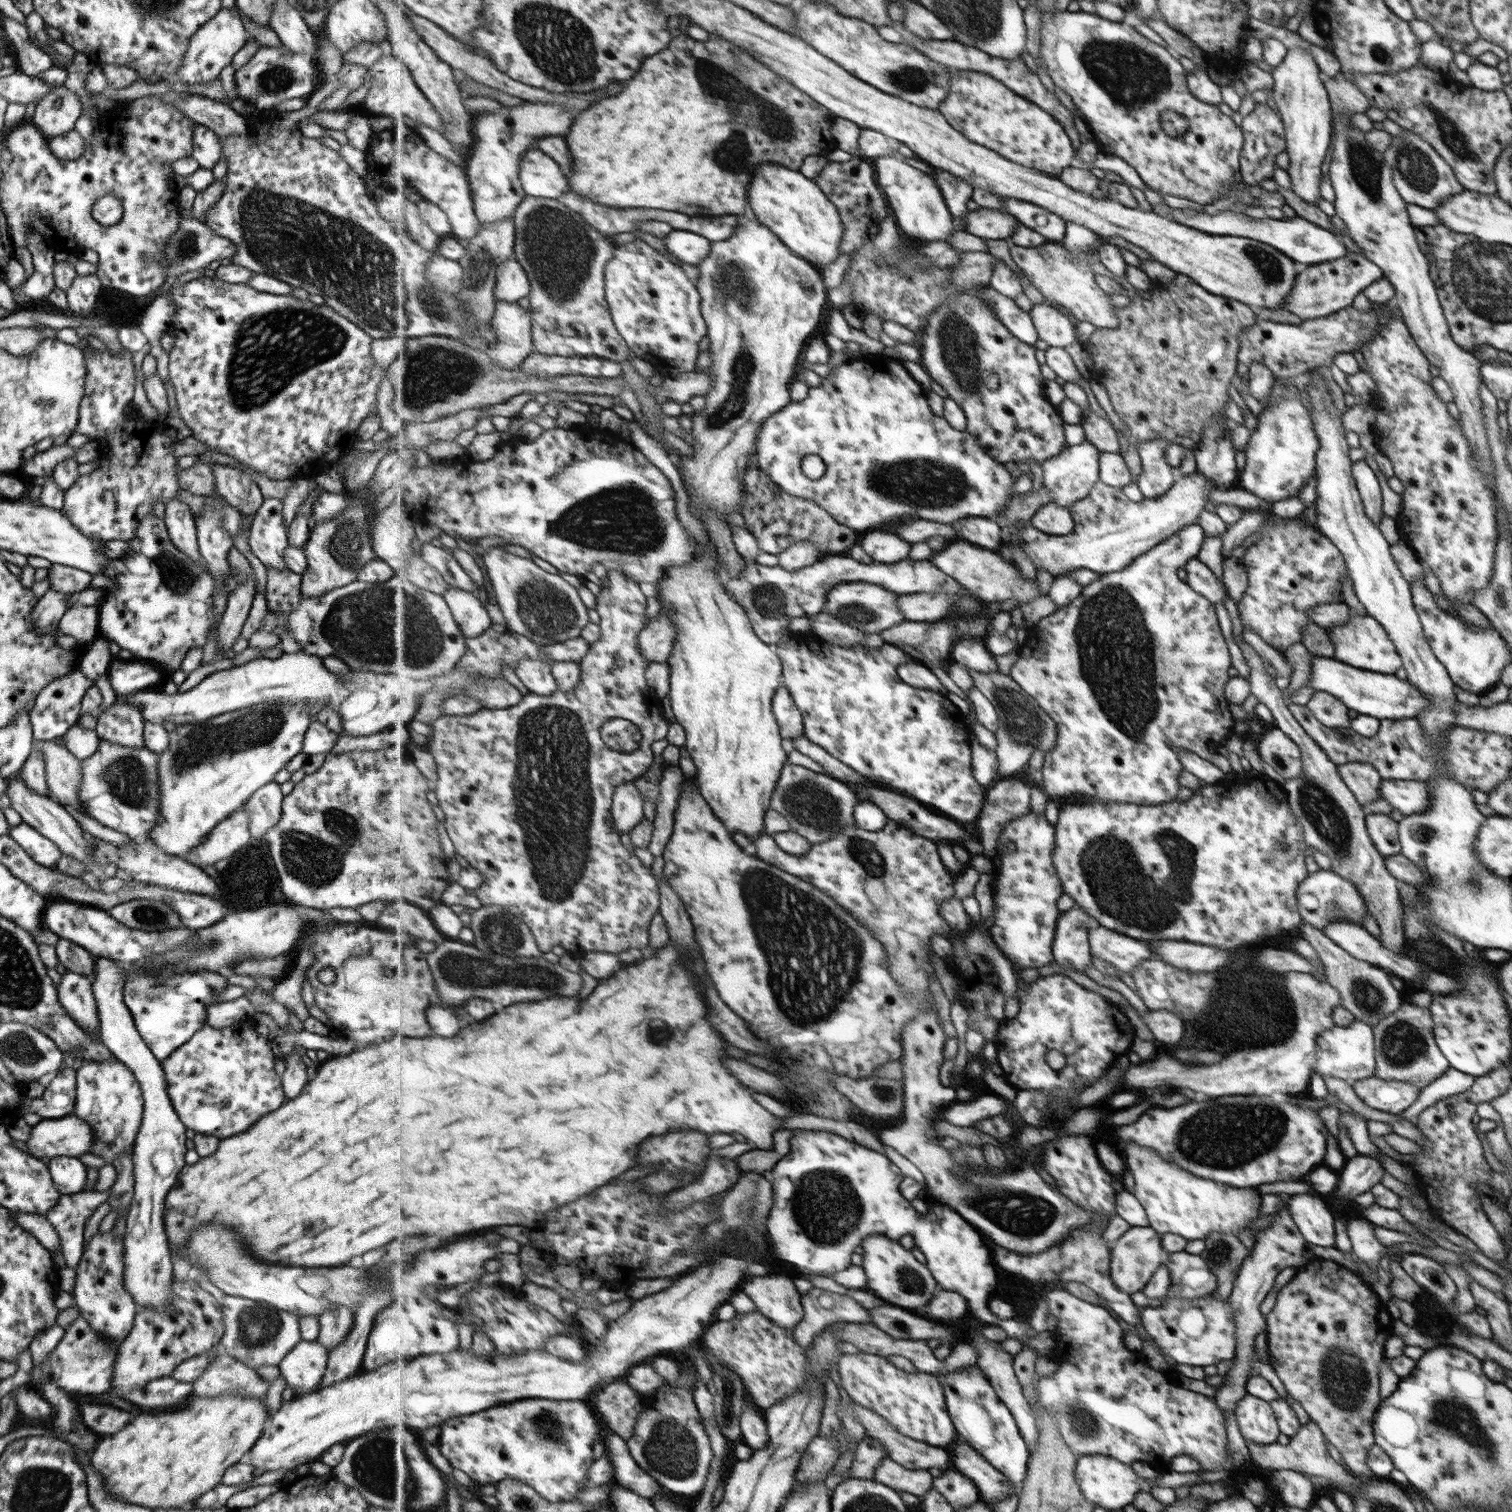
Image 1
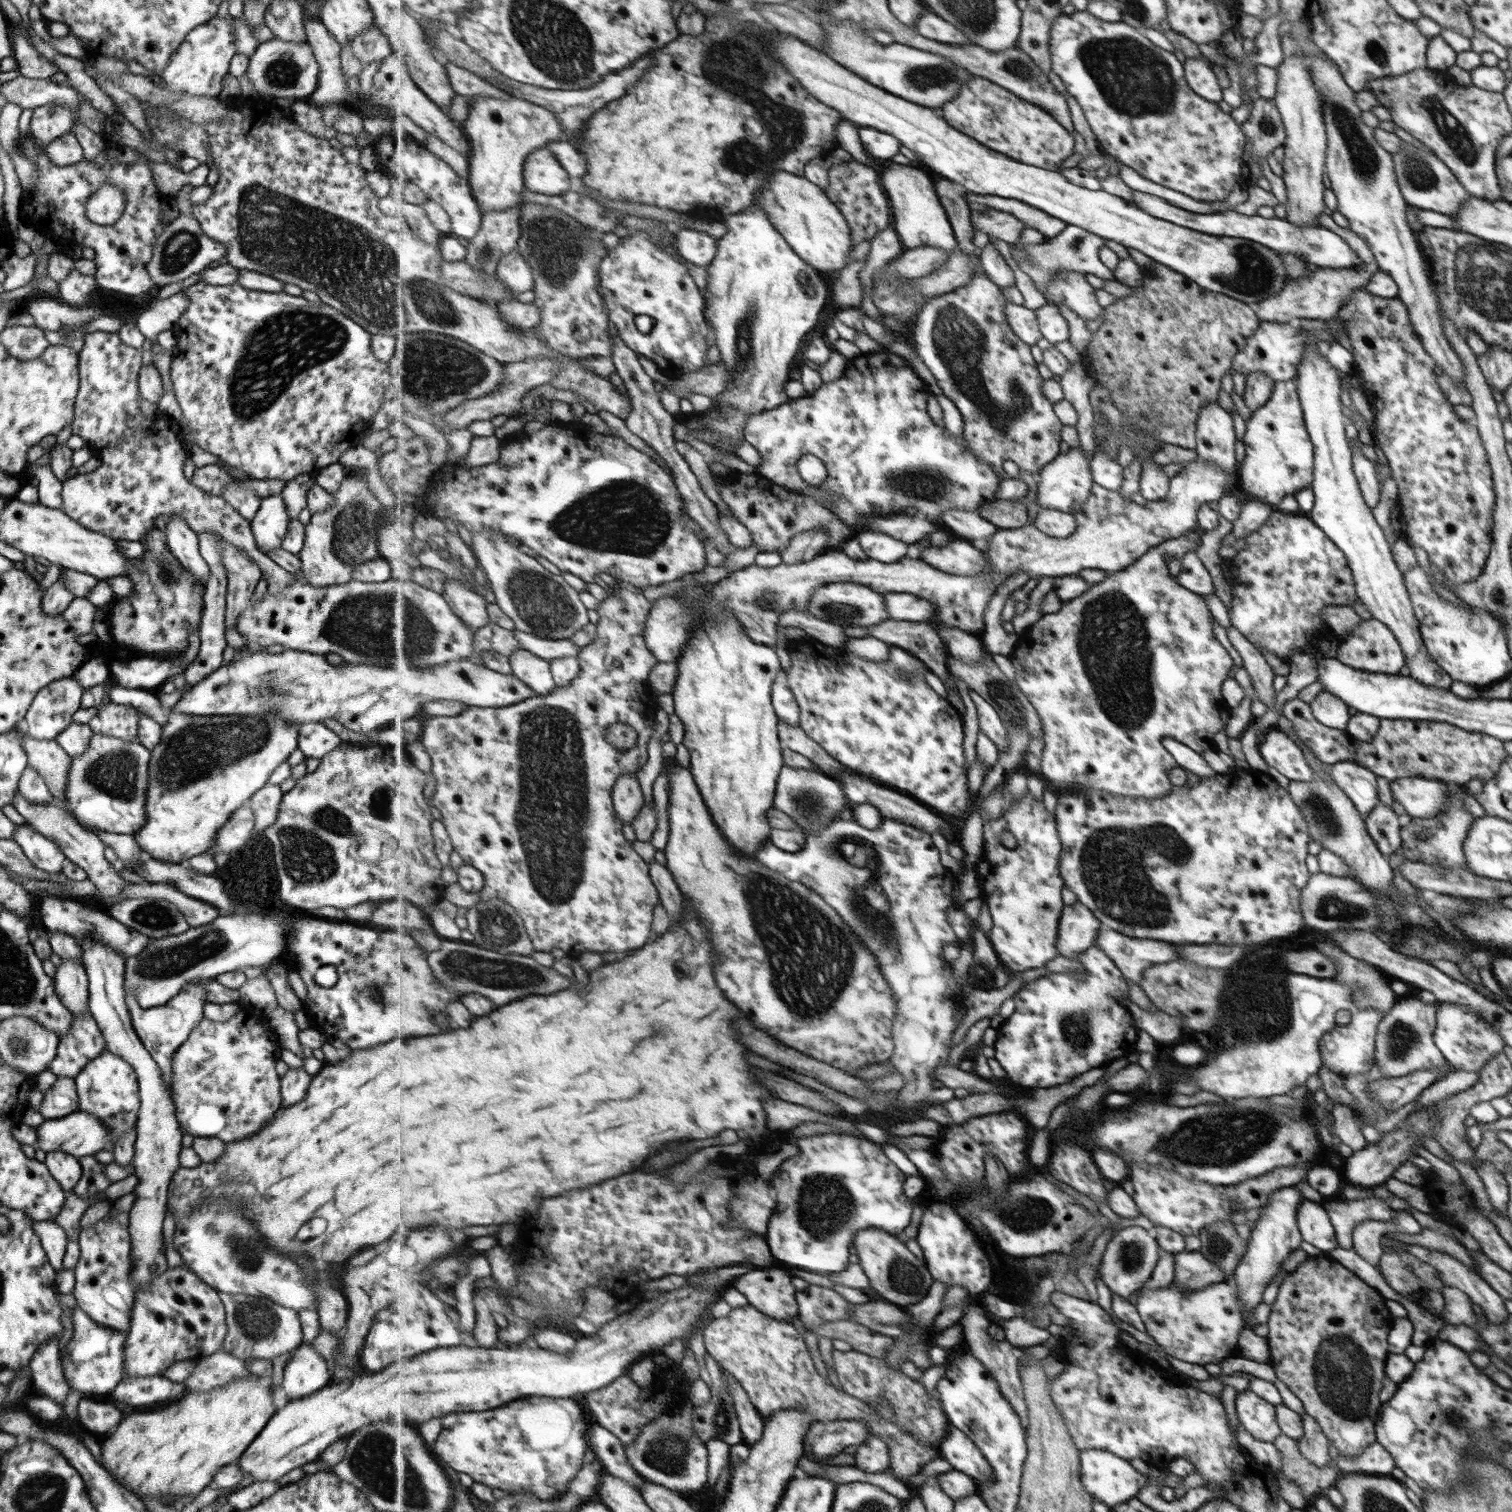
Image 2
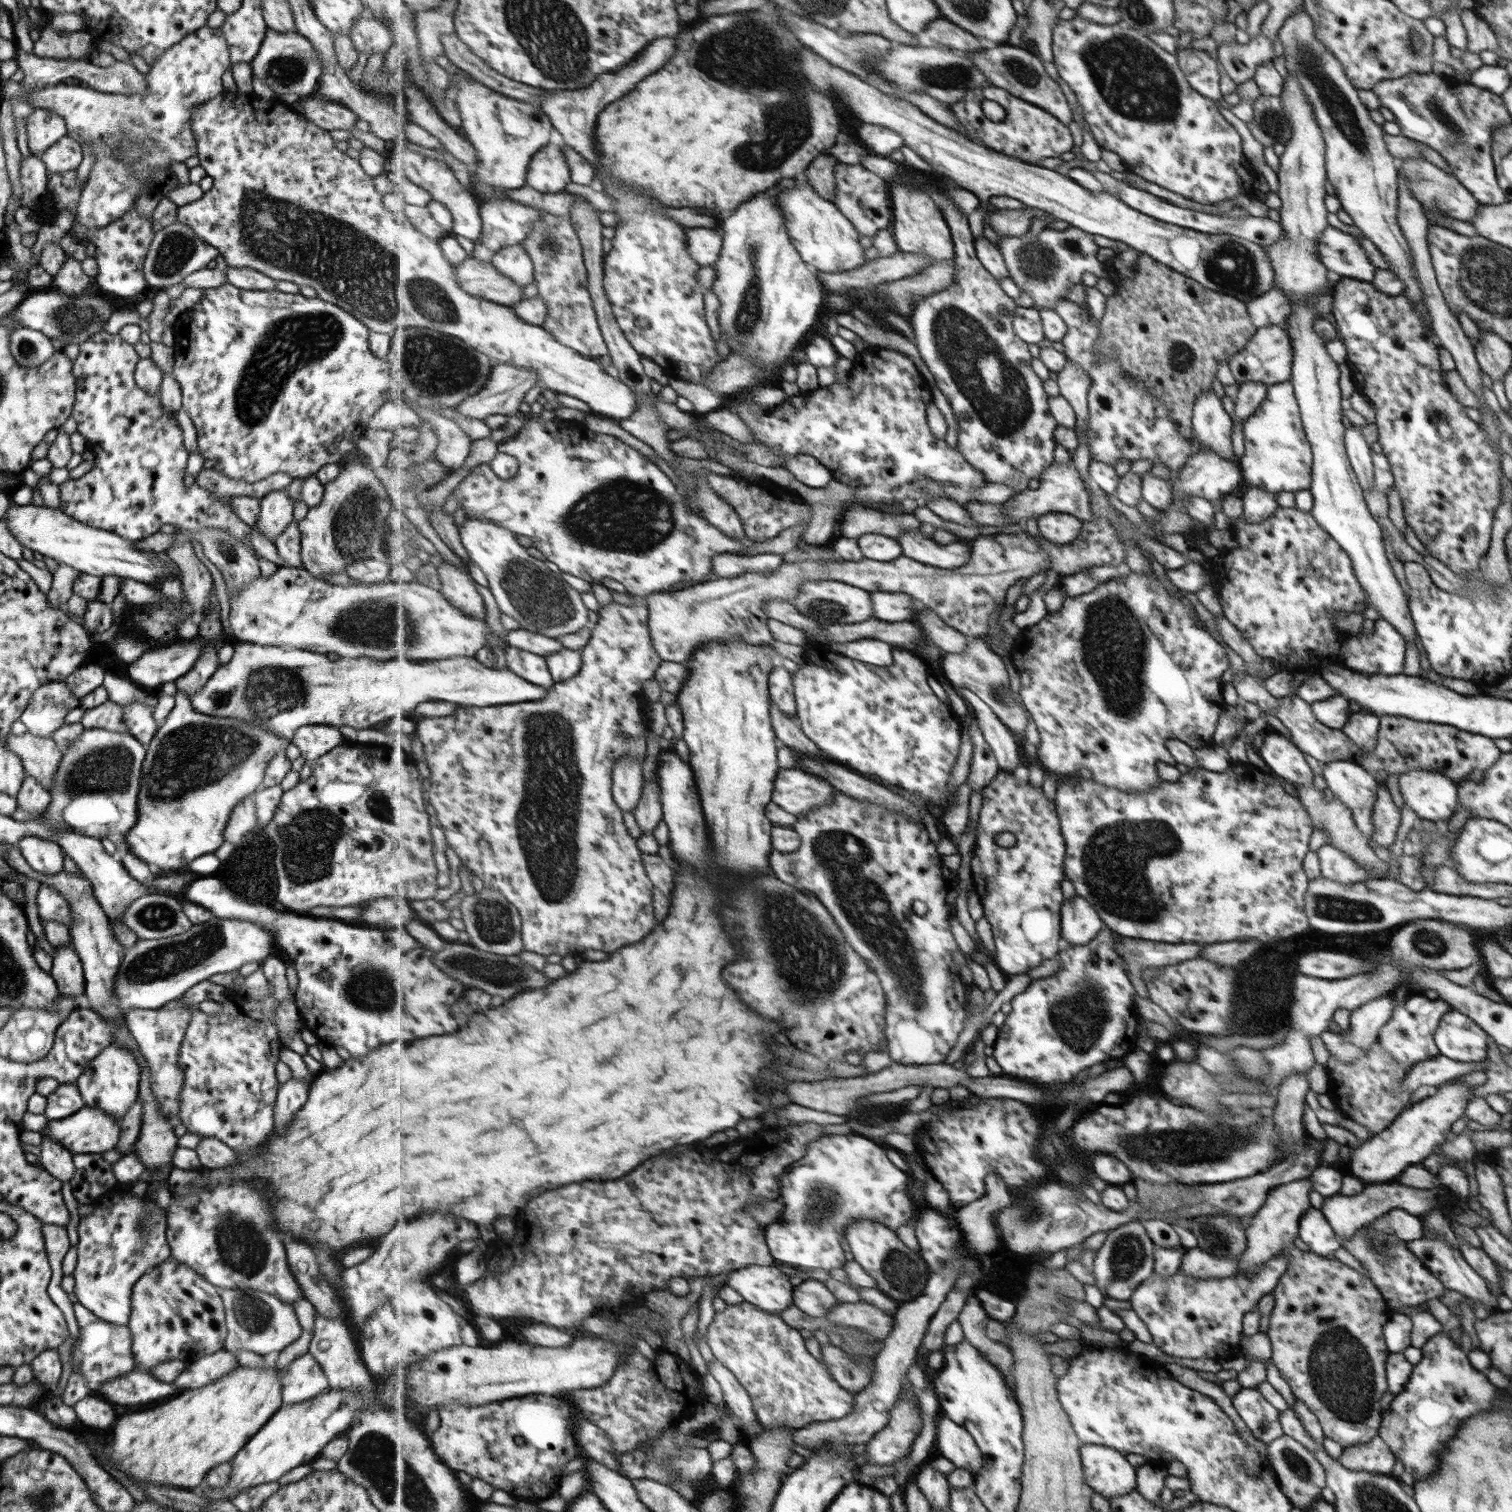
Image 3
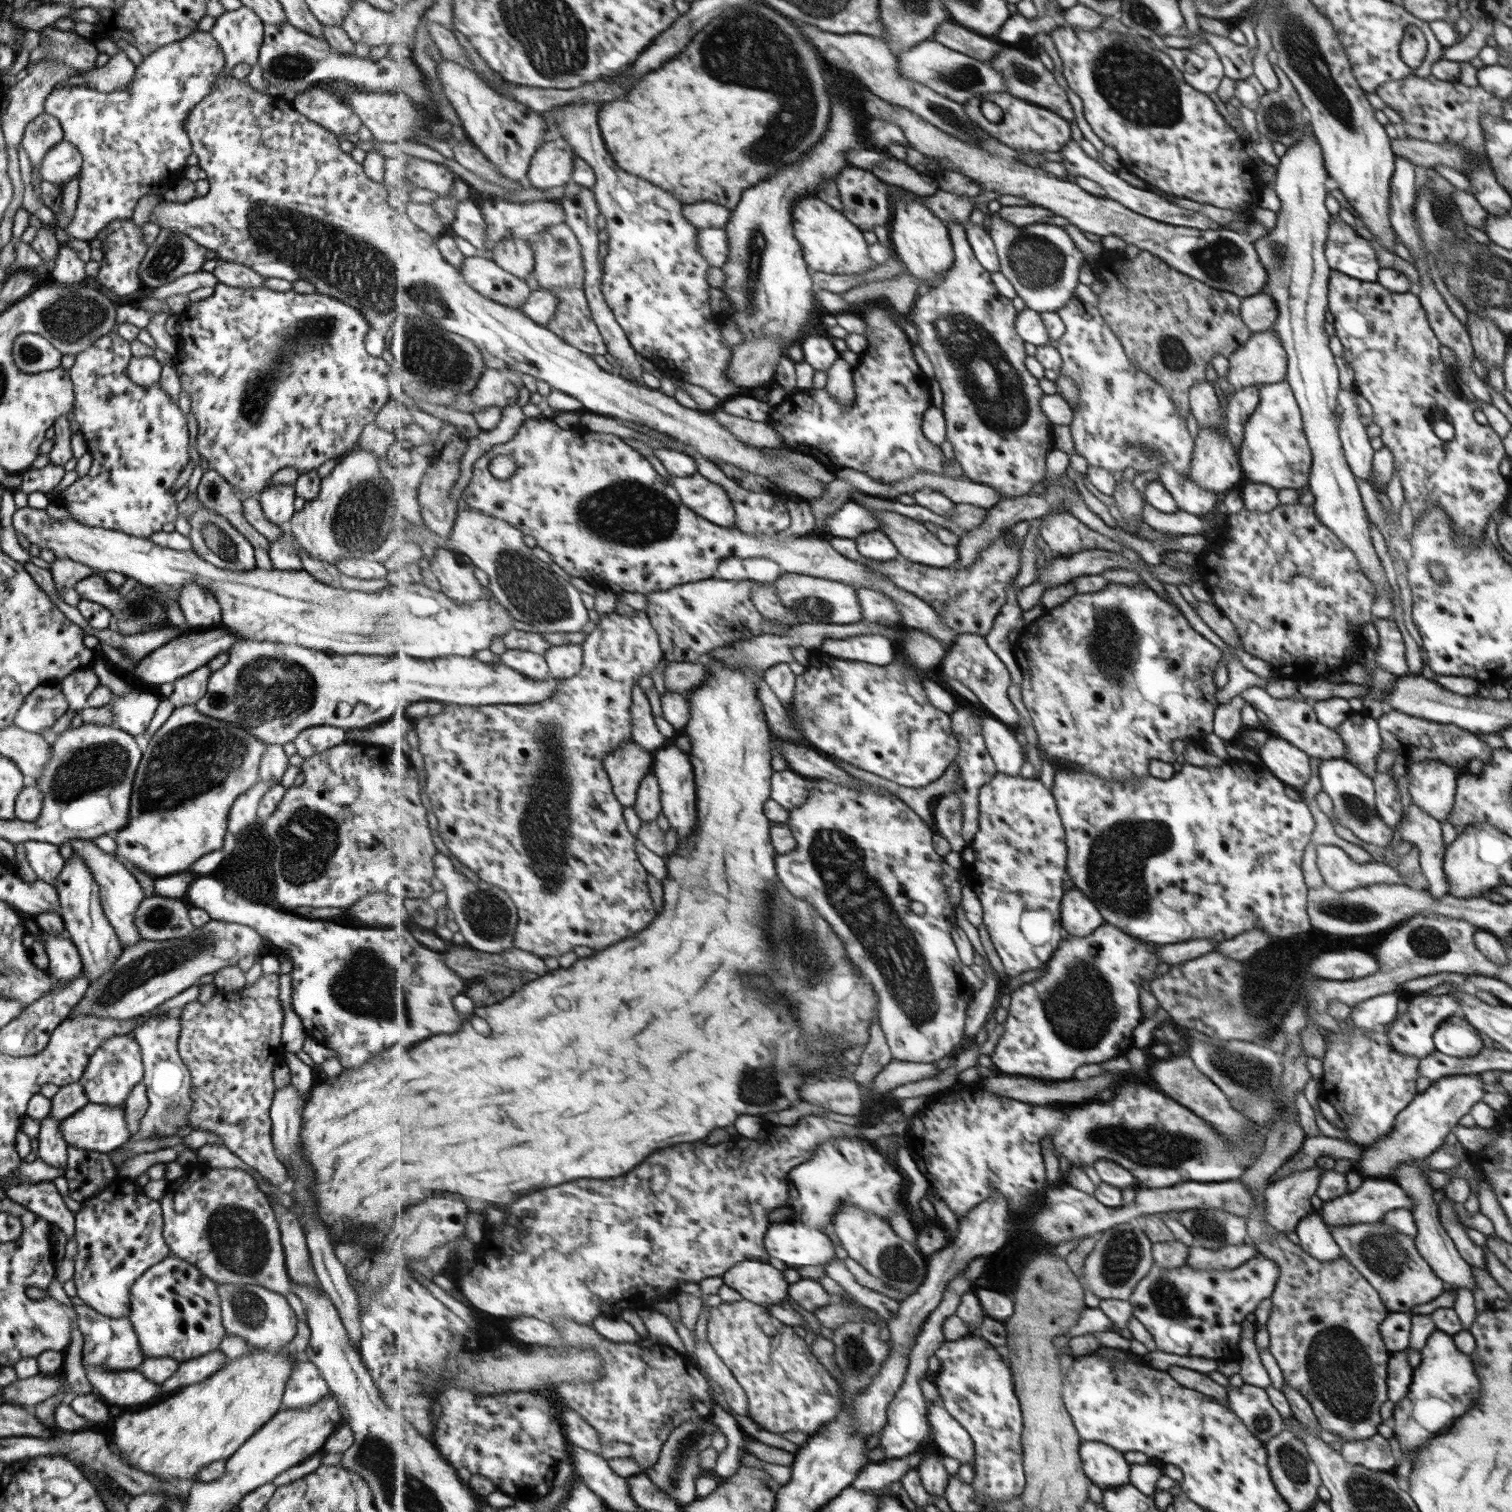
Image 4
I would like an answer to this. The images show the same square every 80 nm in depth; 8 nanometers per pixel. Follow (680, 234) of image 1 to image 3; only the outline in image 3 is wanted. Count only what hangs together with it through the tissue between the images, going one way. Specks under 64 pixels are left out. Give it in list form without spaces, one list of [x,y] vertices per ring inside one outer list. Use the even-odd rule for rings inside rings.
[[[689,228],[686,235],[688,251],[701,266],[713,266],[721,258],[724,235],[720,228]]]

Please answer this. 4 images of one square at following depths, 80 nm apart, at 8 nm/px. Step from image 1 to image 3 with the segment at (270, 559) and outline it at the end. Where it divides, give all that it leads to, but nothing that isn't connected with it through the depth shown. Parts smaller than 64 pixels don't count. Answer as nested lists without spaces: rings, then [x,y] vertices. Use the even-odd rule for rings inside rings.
[[[286,489],[269,491],[260,498],[260,507],[254,530],[257,535],[273,542],[294,521],[291,513],[293,502],[286,493]]]

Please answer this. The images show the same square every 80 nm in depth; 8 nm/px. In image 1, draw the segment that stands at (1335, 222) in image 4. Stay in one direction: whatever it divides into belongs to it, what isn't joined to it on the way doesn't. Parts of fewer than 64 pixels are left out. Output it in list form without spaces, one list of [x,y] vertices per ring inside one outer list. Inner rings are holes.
[[[1170,208],[1169,211],[1172,211],[1175,220],[1179,224],[1199,229],[1204,233],[1238,236],[1263,241],[1265,244],[1271,245],[1279,252],[1287,255],[1292,261],[1301,262],[1301,264],[1310,265],[1343,258],[1347,252],[1343,243],[1336,238],[1335,234],[1298,216],[1292,219],[1275,220],[1271,217],[1264,219],[1249,218],[1244,214],[1235,213],[1231,210],[1219,211],[1215,216],[1209,216],[1202,212],[1188,213],[1185,210],[1176,208]]]

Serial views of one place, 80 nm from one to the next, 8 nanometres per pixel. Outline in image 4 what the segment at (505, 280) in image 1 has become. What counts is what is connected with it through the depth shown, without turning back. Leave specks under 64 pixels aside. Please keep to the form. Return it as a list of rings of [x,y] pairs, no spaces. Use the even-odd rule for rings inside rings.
[[[508,237],[494,245],[490,257],[507,272],[519,278],[529,278],[536,268],[533,245],[530,240]]]

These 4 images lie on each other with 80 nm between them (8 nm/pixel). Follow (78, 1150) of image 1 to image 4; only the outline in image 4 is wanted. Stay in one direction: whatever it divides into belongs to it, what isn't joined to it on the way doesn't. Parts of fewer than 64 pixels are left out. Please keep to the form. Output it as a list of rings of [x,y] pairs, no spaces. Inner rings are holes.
[[[87,1103],[83,1108],[71,1114],[71,1116],[62,1118],[58,1122],[58,1129],[61,1131],[66,1145],[85,1151],[108,1154],[121,1147],[129,1139],[129,1131],[124,1119],[124,1110],[121,1106]]]

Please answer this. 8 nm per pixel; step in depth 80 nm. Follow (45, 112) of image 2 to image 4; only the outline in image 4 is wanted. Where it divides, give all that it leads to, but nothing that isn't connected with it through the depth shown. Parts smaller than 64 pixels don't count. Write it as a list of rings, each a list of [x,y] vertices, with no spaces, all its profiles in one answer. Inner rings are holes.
[[[39,114],[25,126],[20,143],[27,153],[32,170],[38,168],[45,152],[55,146],[62,136],[59,122],[49,114]]]

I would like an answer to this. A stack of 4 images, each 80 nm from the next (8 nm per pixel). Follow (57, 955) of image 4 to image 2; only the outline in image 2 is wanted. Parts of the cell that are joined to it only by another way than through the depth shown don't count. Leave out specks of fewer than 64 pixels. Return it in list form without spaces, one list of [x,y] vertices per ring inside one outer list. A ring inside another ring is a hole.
[[[59,960],[53,982],[61,1005],[71,1014],[87,1013],[88,980],[84,966],[74,960]]]

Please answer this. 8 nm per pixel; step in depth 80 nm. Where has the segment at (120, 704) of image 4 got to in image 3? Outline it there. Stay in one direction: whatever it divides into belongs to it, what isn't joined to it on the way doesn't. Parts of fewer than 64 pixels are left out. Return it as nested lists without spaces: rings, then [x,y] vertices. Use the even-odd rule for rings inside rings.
[[[132,702],[131,704],[123,704],[122,707],[124,712],[122,719],[129,734],[146,748],[157,728],[151,717],[153,706]]]

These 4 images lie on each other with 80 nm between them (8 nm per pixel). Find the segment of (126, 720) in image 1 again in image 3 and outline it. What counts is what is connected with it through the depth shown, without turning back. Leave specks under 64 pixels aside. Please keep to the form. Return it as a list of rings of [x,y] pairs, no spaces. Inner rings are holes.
[[[107,699],[95,708],[84,709],[80,723],[83,728],[102,728],[119,734],[129,733],[124,720],[123,707]]]

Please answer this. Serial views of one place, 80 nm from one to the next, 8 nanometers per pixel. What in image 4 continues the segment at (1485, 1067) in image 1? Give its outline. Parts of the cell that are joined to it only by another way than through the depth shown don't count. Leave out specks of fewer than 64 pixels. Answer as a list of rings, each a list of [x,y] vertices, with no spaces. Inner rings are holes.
[[[1451,1016],[1451,1020],[1443,1020],[1434,1032],[1434,1050],[1453,1058],[1469,1058],[1477,1056],[1482,1050],[1483,1042],[1478,1030],[1469,1026],[1465,1018]]]

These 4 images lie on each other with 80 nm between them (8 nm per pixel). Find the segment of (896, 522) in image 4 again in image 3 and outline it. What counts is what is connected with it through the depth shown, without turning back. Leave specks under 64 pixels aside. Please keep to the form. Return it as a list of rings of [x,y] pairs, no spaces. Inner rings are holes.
[[[907,529],[901,537],[904,556],[932,567],[954,570],[969,565],[973,550],[971,545],[962,540],[943,545],[932,538],[925,538],[918,529]]]

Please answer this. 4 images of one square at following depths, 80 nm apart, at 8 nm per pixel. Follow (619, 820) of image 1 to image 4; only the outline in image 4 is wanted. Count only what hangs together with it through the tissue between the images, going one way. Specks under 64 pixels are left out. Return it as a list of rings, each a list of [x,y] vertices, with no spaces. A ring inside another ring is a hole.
[[[628,742],[610,752],[604,765],[614,784],[614,793],[625,808],[638,802],[643,779],[653,771],[654,754],[637,742]]]

